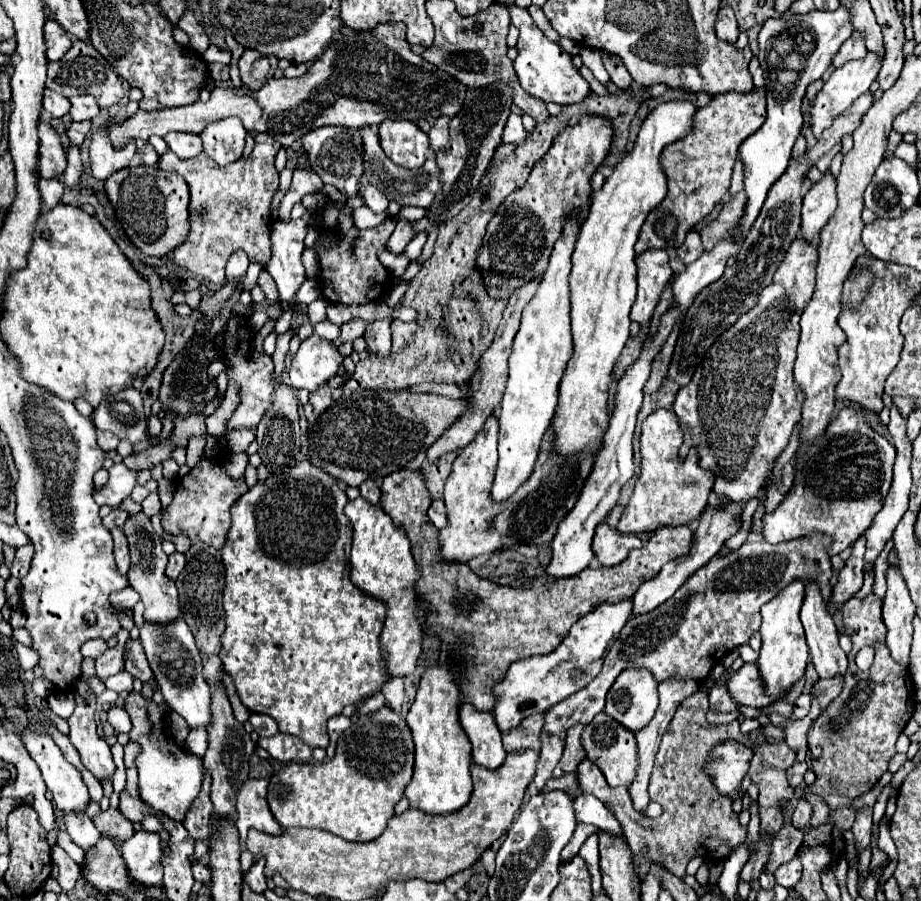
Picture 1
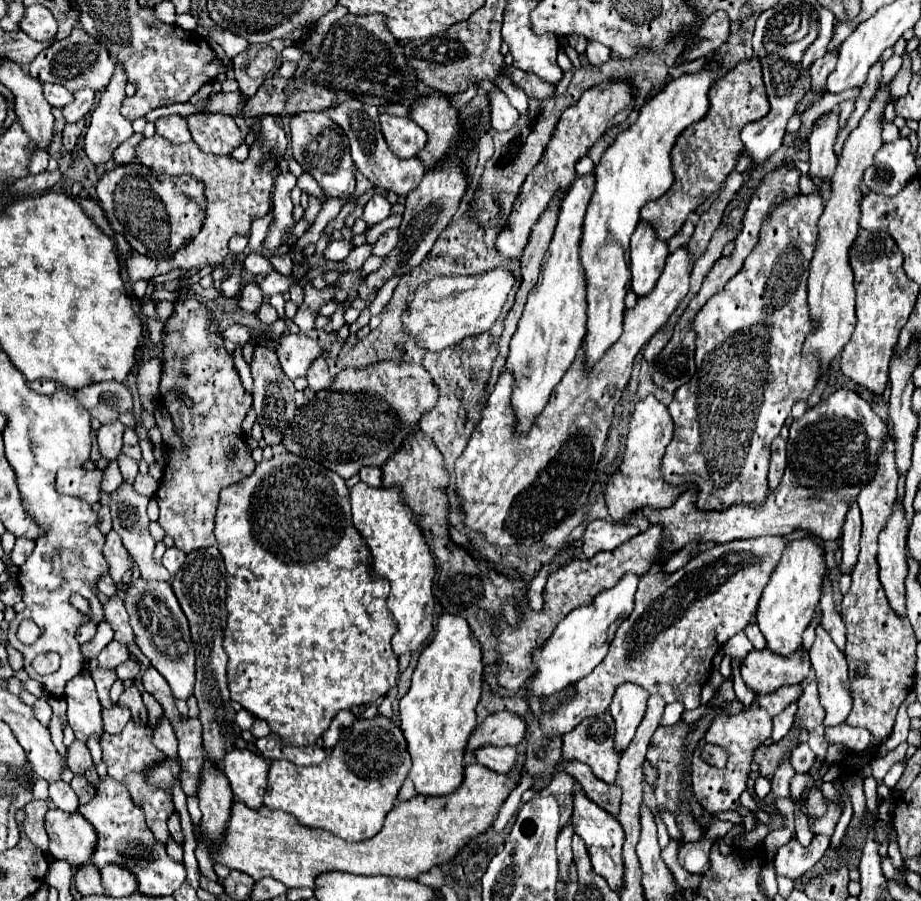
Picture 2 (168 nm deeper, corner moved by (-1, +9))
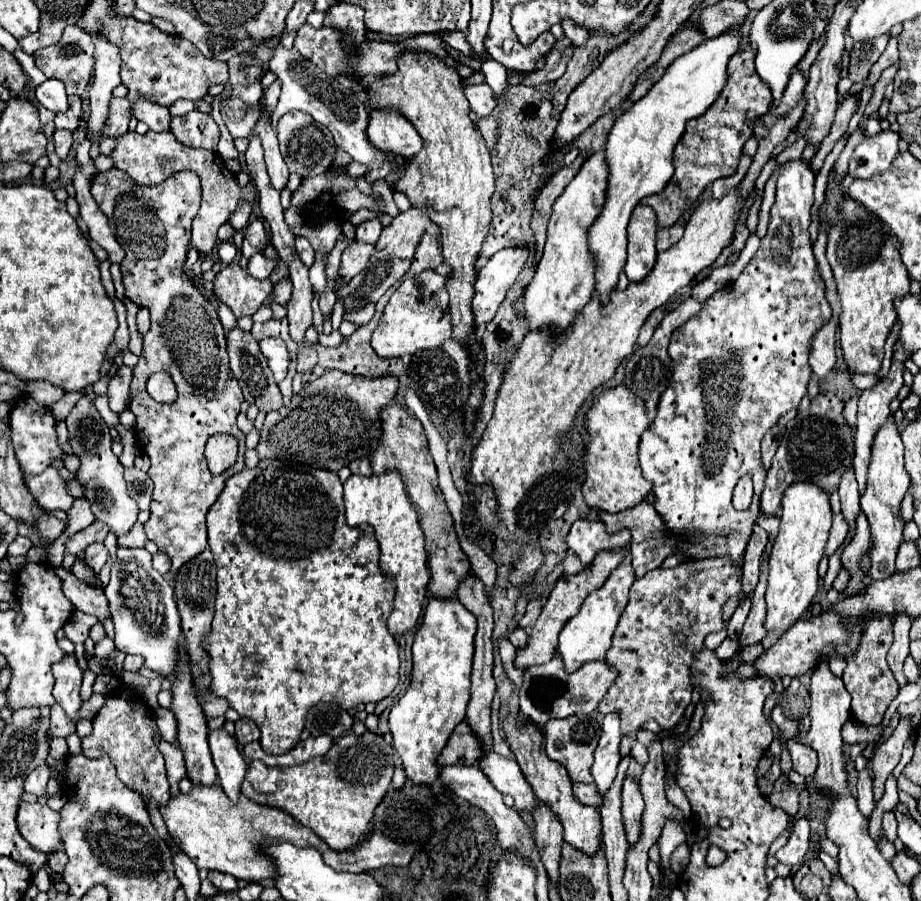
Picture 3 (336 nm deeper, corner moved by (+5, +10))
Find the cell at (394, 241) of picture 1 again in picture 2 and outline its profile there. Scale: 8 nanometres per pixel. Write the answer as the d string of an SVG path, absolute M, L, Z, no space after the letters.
M388 229L384 235L380 235L380 239L372 245L372 255L376 257L386 257L394 245L398 243L398 229Z

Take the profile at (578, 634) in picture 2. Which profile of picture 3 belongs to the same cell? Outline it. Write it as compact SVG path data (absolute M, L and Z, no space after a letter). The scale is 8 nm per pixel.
M628 562L620 564L610 574L606 584L600 590L592 592L584 600L580 612L564 624L564 630L560 632L556 654L562 658L566 672L576 672L584 662L590 662L590 660L604 660L604 654L610 648L610 640L612 640L612 634L616 630L618 618L628 604L628 590L630 590L634 580L636 580L636 574L634 574L632 566Z

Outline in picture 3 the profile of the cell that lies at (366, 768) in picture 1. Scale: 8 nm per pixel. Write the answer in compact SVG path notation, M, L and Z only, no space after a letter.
M366 730L358 736L348 732L334 740L324 756L300 766L280 768L252 760L242 784L242 794L256 804L286 810L300 824L312 828L332 850L348 850L368 834L374 810L386 796L392 774L394 752L382 734Z

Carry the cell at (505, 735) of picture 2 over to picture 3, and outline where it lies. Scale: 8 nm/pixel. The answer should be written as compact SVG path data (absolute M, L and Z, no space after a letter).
M464 720L462 724L458 724L446 744L446 748L442 750L438 764L440 766L472 766L480 756L484 754L482 742L478 740L478 736L474 734L474 730L470 728L470 724Z

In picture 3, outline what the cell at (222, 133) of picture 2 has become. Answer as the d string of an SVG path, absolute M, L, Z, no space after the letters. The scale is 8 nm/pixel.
M192 110L186 116L174 116L170 130L184 146L216 152L220 140L220 128L208 112Z

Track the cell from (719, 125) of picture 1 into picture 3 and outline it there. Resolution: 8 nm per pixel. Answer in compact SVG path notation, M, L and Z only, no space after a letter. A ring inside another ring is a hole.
M756 50L736 52L728 62L728 84L724 86L720 98L700 118L694 118L686 124L686 130L674 148L676 172L672 178L676 180L670 180L668 184L668 186L682 186L682 194L672 188L666 188L650 202L646 202L648 206L652 204L656 212L658 228L670 228L682 216L682 212L686 212L694 204L694 200L704 192L706 186L710 186L718 178L736 172L742 146L752 136L752 120L764 114L772 104L770 88L760 80L760 76L754 70L754 56ZM696 172L704 172L704 176L696 176Z

